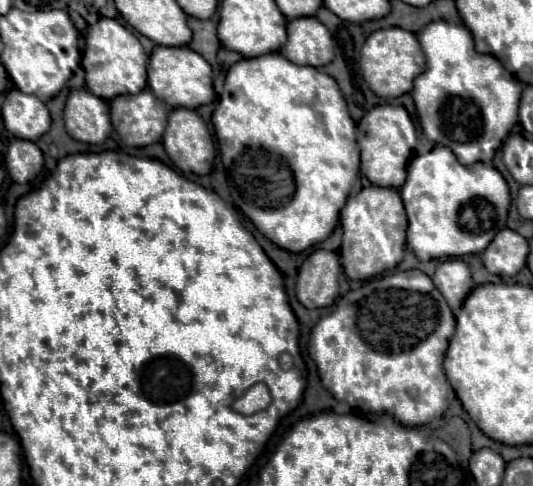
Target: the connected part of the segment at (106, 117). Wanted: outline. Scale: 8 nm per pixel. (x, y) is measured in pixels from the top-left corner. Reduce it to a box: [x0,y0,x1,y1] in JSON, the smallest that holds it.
[64,89,112,145]

